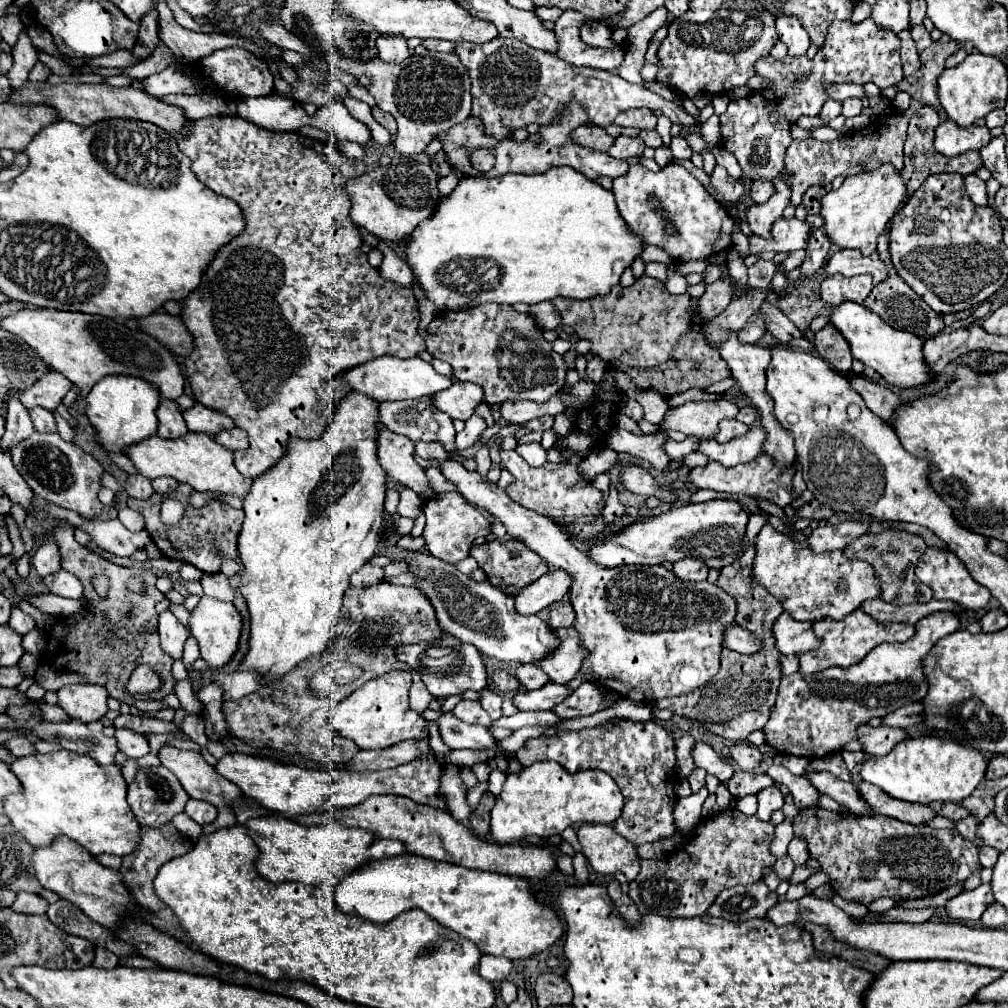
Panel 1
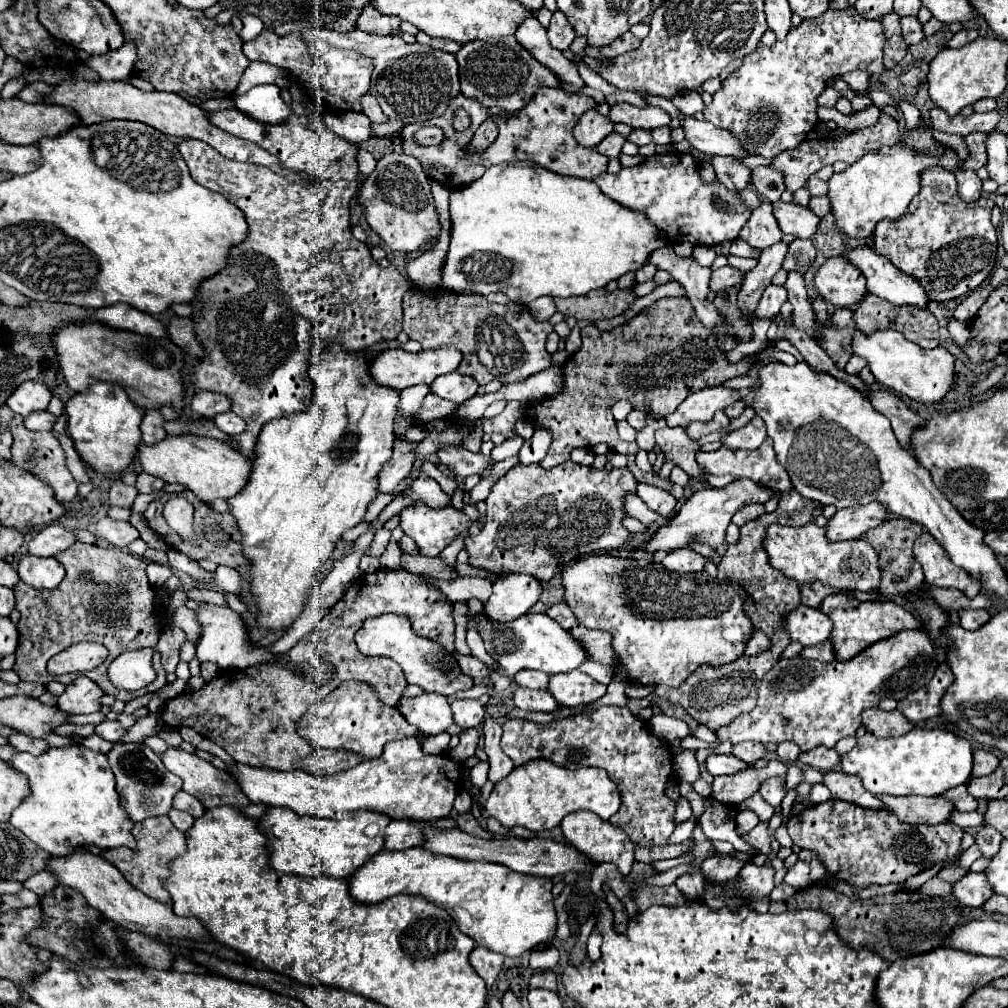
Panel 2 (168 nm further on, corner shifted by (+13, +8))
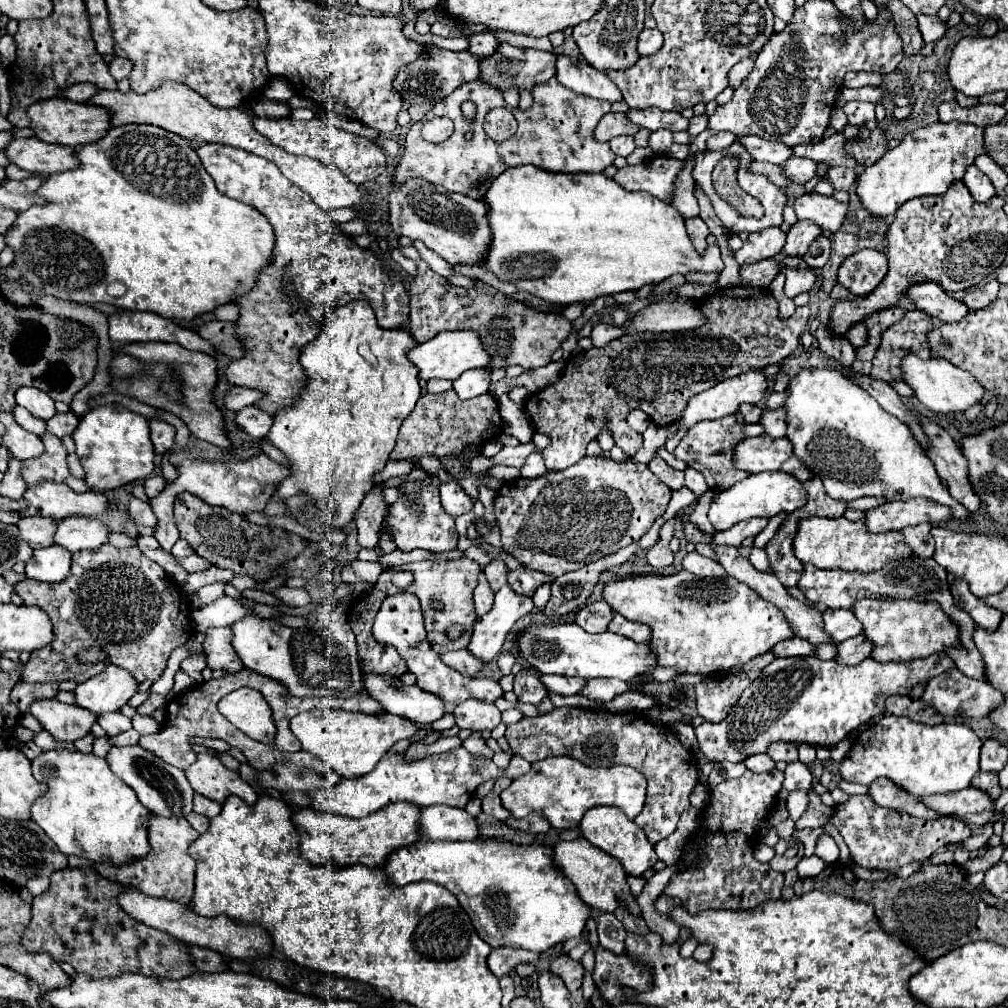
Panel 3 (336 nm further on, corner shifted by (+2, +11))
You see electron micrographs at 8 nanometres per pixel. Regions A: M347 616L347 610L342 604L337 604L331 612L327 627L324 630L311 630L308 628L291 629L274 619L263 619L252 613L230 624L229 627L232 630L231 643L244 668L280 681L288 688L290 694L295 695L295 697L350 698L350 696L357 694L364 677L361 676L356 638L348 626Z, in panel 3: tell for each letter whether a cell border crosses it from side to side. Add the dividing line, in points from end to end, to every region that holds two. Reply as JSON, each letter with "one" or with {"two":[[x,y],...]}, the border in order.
{"A":"one"}

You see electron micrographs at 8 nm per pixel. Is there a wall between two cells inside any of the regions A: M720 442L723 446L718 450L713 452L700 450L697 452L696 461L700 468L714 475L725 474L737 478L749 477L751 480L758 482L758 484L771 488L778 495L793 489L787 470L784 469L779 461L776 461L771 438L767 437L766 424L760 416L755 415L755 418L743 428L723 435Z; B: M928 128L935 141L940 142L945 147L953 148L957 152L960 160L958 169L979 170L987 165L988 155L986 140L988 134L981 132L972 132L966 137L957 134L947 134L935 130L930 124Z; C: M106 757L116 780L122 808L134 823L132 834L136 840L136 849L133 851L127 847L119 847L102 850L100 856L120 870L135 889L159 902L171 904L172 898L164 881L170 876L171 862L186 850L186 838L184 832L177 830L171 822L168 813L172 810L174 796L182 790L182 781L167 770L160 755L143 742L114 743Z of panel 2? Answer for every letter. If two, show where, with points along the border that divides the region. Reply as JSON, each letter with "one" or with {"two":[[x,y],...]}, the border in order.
{"A":{"two":[[767,438],[755,449],[723,446]]},"B":{"two":[[964,137],[969,154],[965,160],[960,161]]},"C":{"two":[[167,815],[150,816],[134,823]]}}

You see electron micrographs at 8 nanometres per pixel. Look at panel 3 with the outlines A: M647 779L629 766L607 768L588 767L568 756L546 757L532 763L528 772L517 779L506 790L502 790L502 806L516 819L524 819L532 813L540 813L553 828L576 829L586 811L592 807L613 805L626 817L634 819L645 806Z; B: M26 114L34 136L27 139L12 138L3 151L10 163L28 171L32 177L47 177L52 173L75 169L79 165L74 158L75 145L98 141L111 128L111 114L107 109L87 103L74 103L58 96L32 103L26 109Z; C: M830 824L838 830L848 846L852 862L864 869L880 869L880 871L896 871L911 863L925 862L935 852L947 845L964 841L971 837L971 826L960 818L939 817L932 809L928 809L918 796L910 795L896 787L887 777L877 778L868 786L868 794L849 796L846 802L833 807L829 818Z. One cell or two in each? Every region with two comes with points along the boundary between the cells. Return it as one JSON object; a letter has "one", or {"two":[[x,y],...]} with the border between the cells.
{"A":"one","B":{"two":[[33,137],[35,136],[49,143],[74,145]]},"C":{"two":[[869,794],[882,807],[896,808],[915,817],[931,819],[940,817]]}}

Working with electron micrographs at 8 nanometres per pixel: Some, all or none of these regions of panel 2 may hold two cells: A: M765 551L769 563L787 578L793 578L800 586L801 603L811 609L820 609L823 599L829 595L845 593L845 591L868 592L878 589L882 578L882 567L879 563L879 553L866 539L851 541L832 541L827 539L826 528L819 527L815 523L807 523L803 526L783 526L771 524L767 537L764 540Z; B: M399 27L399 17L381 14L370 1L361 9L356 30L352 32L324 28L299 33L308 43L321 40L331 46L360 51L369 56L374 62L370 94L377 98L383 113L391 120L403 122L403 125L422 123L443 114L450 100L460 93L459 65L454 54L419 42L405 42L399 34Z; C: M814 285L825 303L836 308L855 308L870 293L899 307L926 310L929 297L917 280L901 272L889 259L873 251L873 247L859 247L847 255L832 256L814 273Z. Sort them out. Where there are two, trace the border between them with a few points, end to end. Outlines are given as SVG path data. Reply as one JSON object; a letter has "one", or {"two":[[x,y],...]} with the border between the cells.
{"A":{"two":[[800,587],[805,582],[819,579],[842,592]]},"B":{"two":[[356,29],[383,35],[398,33]]},"C":{"two":[[845,255],[864,275],[868,292]]}}

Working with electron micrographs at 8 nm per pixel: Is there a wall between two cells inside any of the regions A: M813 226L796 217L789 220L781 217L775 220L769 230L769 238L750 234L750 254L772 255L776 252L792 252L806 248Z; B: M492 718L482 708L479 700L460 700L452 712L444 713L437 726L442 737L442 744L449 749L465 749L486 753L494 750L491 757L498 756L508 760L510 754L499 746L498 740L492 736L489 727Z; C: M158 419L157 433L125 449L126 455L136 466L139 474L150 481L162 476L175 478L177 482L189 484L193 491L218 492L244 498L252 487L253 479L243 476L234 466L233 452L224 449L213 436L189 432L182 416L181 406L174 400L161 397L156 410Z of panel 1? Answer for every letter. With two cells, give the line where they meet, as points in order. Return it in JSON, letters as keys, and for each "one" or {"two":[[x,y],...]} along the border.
{"A":"one","B":{"two":[[450,713],[466,723],[483,725],[488,728]]},"C":{"two":[[188,432],[183,436],[174,438],[165,438],[156,433]]}}

